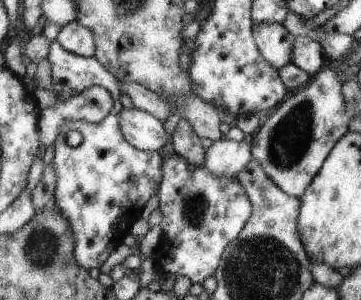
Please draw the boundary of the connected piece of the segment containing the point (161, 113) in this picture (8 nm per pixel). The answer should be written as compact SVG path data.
M118 82L120 92L126 94L136 109L151 113L163 123L169 114L169 103L164 101L155 91L147 90L137 83Z

